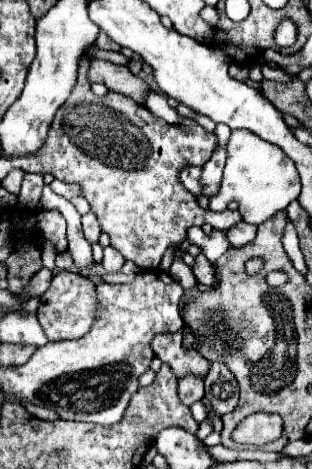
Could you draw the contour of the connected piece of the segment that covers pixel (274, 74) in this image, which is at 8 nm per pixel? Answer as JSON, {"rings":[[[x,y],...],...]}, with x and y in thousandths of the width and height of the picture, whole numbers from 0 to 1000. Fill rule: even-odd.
{"rings":[[[853,134],[837,139],[837,147],[840,147],[843,162],[853,168],[897,173],[904,177],[933,173],[929,160],[917,158],[901,147],[891,147],[891,145],[865,147],[865,143]]]}

